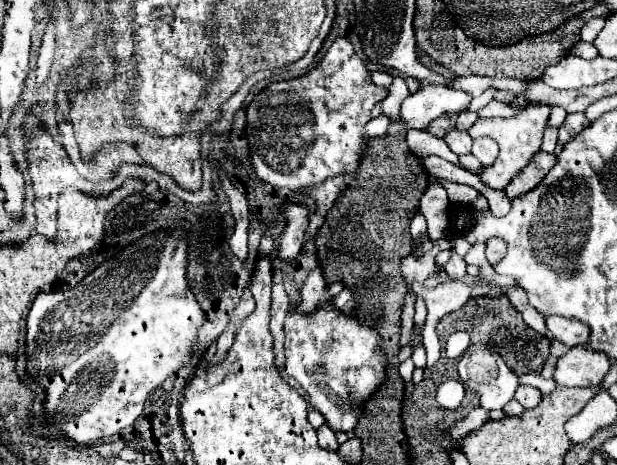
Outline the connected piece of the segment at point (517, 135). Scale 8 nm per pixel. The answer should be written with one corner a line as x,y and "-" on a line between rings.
532,103
524,113
516,115
516,117
478,117
478,121
470,127
470,135
472,137
480,137
480,135
488,135
492,137
494,141
498,141
500,145
500,155
496,159
494,165
482,169
482,173
478,175
482,179
482,183
488,183
488,187
496,187
496,189
504,189
510,179
520,171
524,169
532,155
536,151
540,151
540,141
542,141
542,131
544,131
544,125
548,121
548,115
550,115
550,107
548,105
536,105

